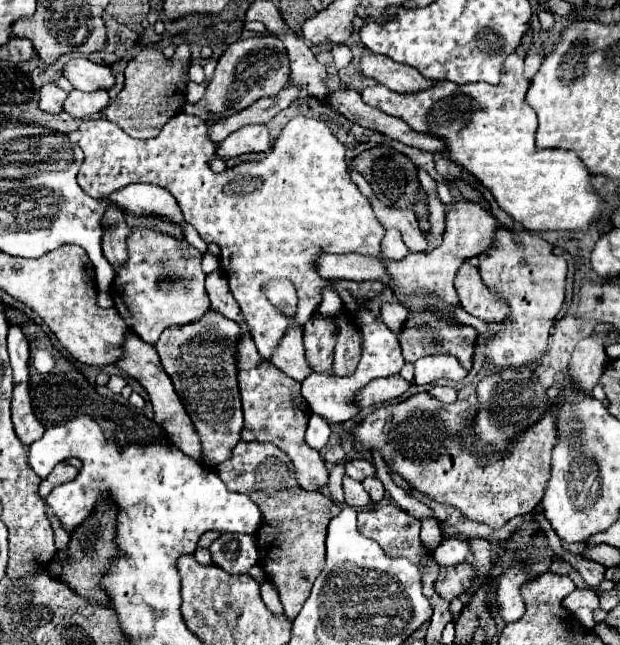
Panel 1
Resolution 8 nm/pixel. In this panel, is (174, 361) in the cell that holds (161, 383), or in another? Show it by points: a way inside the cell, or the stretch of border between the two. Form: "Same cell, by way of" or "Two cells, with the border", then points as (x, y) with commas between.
Two cells, with the border (153, 345), (165, 372), (171, 377), (175, 392), (179, 395), (187, 414), (189, 414), (195, 425), (195, 430), (199, 433), (202, 452)

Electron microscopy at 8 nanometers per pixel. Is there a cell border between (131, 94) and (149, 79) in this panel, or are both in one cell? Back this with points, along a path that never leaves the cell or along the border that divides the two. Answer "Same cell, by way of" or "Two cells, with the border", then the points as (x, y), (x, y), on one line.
Same cell, by way of (141, 89)

